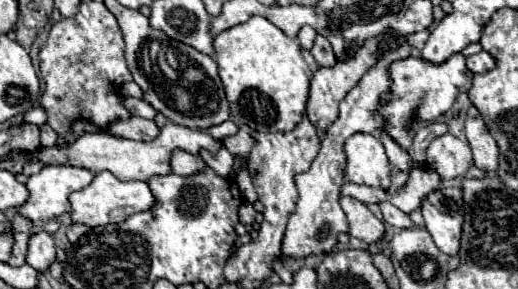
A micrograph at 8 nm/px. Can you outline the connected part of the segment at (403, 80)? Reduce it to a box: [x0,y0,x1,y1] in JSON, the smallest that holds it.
[383,53,473,149]

